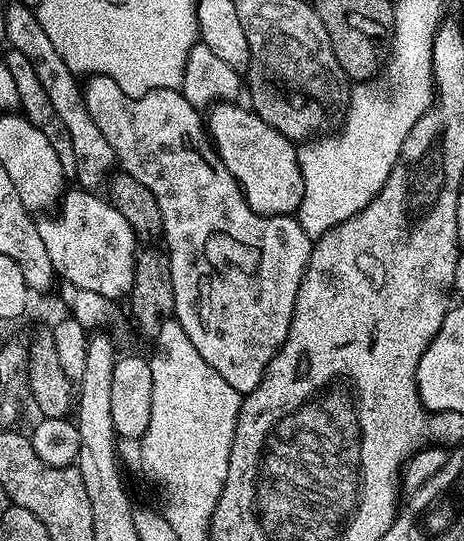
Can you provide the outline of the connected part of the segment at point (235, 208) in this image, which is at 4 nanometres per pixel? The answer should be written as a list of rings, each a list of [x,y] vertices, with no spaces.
[[[92,74],[86,79],[83,86],[83,99],[85,108],[89,108],[89,116],[93,116],[93,124],[97,124],[97,128],[101,128],[101,136],[105,136],[105,140],[109,140],[115,153],[115,161],[121,167],[122,173],[132,174],[137,180],[141,180],[141,184],[145,184],[145,188],[149,188],[149,192],[153,192],[153,196],[157,199],[157,208],[161,208],[162,237],[167,238],[165,252],[171,259],[171,271],[173,272],[174,321],[179,322],[181,328],[185,328],[185,336],[189,336],[193,348],[197,348],[197,352],[201,352],[201,356],[205,356],[205,364],[209,364],[209,368],[221,372],[221,376],[225,376],[225,381],[239,395],[245,396],[249,392],[253,392],[253,388],[257,388],[257,384],[261,384],[263,374],[267,371],[267,365],[277,356],[277,352],[287,339],[287,333],[293,320],[297,292],[311,255],[312,239],[308,238],[301,228],[298,217],[285,214],[268,216],[253,212],[253,208],[249,208],[243,195],[242,186],[229,172],[229,168],[225,168],[214,145],[209,141],[204,115],[193,104],[189,104],[189,100],[185,100],[182,89],[154,90],[140,98],[131,98],[125,92],[121,92],[121,88],[117,88],[117,84],[113,80],[109,80],[109,76]]]

